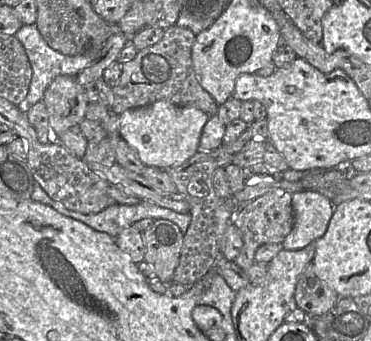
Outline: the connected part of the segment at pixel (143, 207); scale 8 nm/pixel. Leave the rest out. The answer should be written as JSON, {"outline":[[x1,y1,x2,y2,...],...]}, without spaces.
{"outline":[[36,182,30,199,48,205,59,213,76,219,96,231,107,233,113,238,135,222,145,218,169,220,180,228,183,235,191,222,190,214,178,213,148,201,141,201,138,204,113,204,99,213,83,214,69,210,51,199]]}

